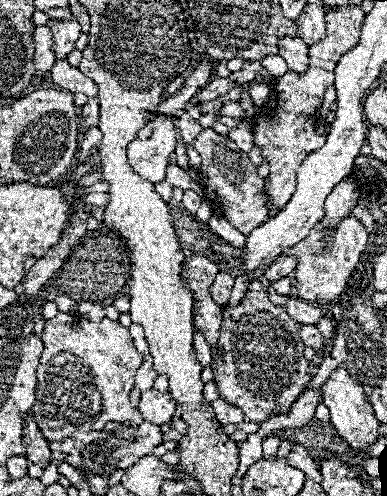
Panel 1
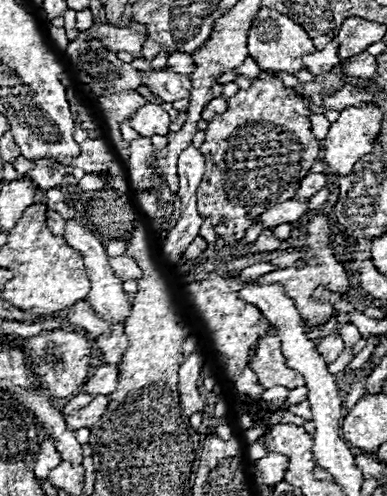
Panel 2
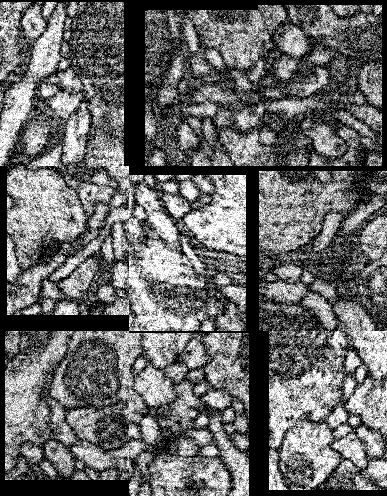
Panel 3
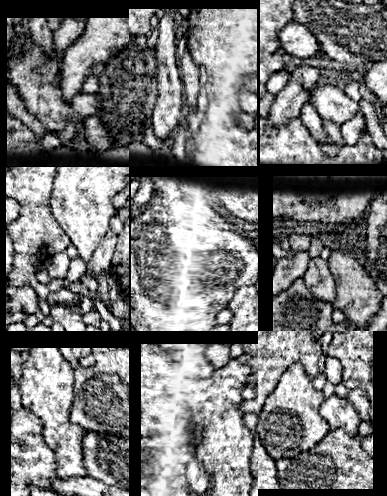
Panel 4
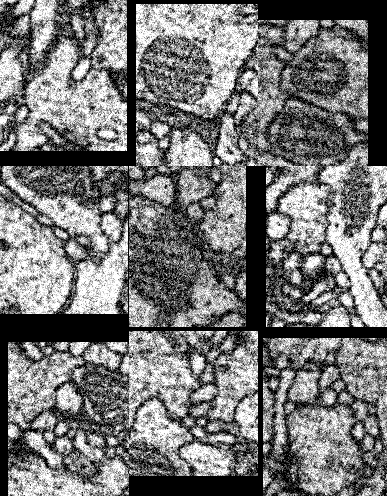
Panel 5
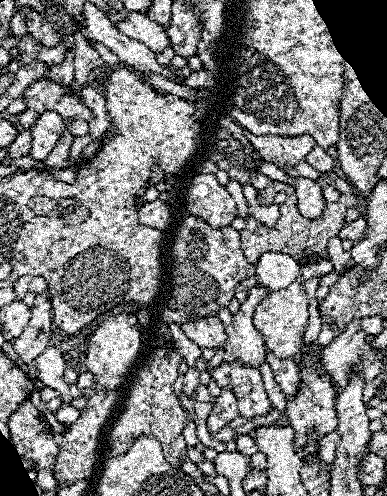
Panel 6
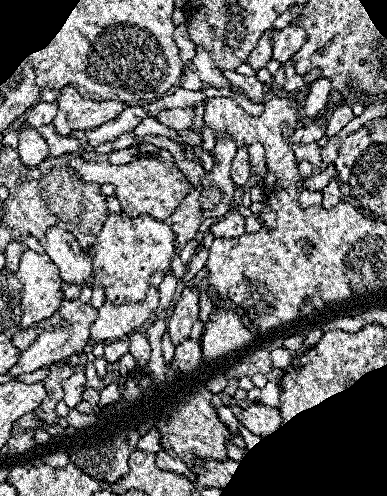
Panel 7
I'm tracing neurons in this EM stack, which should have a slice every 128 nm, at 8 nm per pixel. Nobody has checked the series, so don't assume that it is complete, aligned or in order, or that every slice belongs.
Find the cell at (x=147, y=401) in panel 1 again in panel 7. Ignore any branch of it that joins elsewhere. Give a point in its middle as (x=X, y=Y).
(x=112, y=324)

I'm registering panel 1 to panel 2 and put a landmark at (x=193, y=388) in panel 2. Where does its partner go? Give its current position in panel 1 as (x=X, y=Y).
(x=173, y=107)

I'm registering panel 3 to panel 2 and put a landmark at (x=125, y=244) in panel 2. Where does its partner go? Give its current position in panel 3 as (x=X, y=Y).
(x=107, y=227)

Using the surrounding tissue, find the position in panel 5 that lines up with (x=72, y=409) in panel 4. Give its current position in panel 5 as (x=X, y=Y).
(x=276, y=89)

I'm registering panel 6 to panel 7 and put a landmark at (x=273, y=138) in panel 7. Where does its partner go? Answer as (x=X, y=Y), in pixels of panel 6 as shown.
(x=149, y=129)

